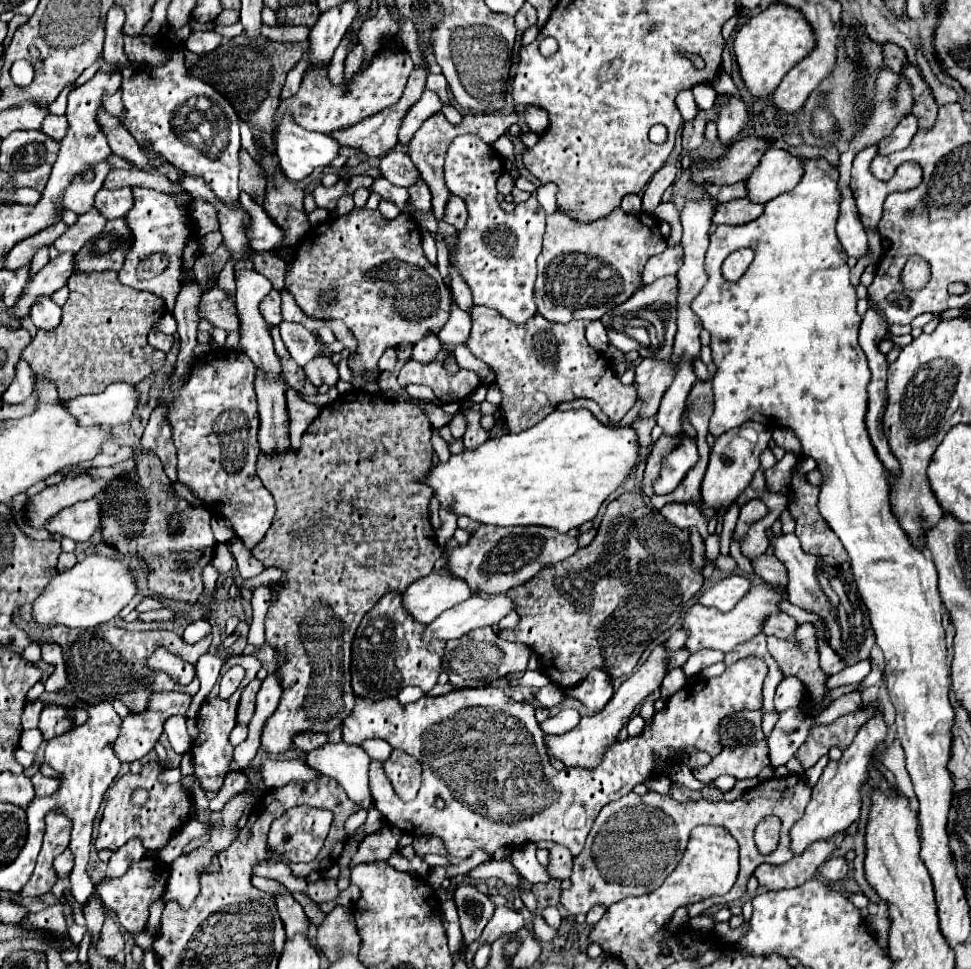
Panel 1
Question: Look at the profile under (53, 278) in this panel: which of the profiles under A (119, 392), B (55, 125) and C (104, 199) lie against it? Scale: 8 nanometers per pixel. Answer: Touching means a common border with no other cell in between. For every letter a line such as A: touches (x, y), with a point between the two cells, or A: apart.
A: apart
B: apart
C: apart

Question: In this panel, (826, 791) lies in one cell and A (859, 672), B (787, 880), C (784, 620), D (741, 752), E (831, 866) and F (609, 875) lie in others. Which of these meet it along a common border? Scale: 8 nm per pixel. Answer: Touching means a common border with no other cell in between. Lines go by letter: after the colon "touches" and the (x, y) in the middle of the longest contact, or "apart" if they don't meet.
A: apart
B: touches (818, 841)
C: apart
D: apart
E: apart
F: touches (795, 822)

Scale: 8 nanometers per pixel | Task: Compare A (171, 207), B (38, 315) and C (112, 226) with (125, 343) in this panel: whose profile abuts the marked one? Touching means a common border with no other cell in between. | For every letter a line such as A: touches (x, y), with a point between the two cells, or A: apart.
A: touches (142, 290)
B: touches (57, 326)
C: touches (96, 271)

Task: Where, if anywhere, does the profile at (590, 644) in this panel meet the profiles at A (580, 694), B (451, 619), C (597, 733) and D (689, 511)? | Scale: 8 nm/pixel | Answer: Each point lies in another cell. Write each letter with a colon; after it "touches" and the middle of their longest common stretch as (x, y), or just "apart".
A: touches (588, 675)
B: touches (511, 599)
C: touches (633, 670)
D: touches (680, 527)

